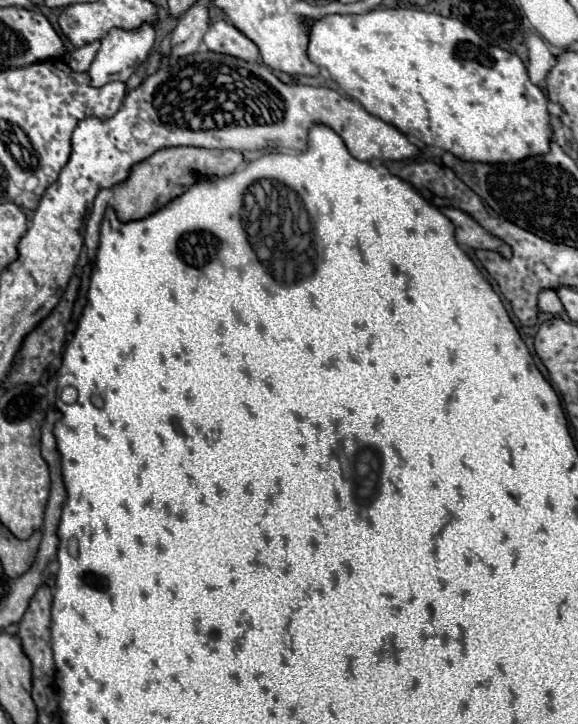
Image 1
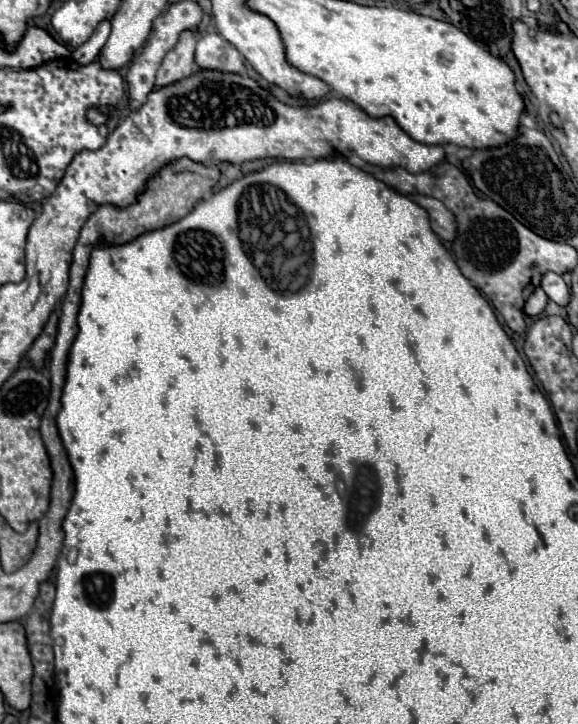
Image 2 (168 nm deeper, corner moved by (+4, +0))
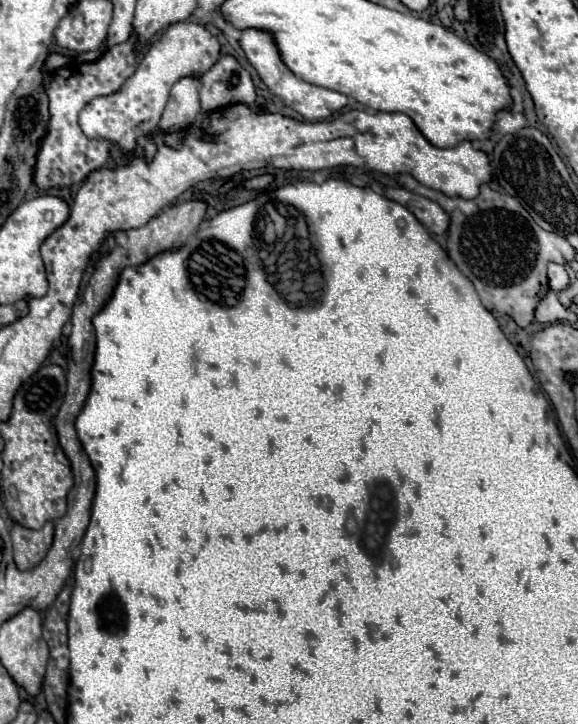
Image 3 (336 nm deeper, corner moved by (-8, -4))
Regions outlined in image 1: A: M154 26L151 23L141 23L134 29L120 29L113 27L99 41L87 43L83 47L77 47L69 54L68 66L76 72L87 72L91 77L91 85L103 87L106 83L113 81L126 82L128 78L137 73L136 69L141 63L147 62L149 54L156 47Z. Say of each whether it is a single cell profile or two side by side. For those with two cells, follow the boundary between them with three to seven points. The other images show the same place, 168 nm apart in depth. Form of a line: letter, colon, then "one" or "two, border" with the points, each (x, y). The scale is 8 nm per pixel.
A: two, border (101, 40), (95, 56), (87, 72)

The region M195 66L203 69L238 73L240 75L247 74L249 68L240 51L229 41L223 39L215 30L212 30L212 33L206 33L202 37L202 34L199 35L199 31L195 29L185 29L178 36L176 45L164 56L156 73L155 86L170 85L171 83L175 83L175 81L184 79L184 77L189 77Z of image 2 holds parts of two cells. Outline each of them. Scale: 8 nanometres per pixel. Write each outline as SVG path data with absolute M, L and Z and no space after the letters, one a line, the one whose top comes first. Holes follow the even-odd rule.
M185 29L178 36L178 42L166 55L157 70L155 86L162 87L189 77L195 64L195 48L199 31Z
M215 30L212 33L198 35L195 48L195 64L203 69L247 74L244 56L229 41L222 38Z

